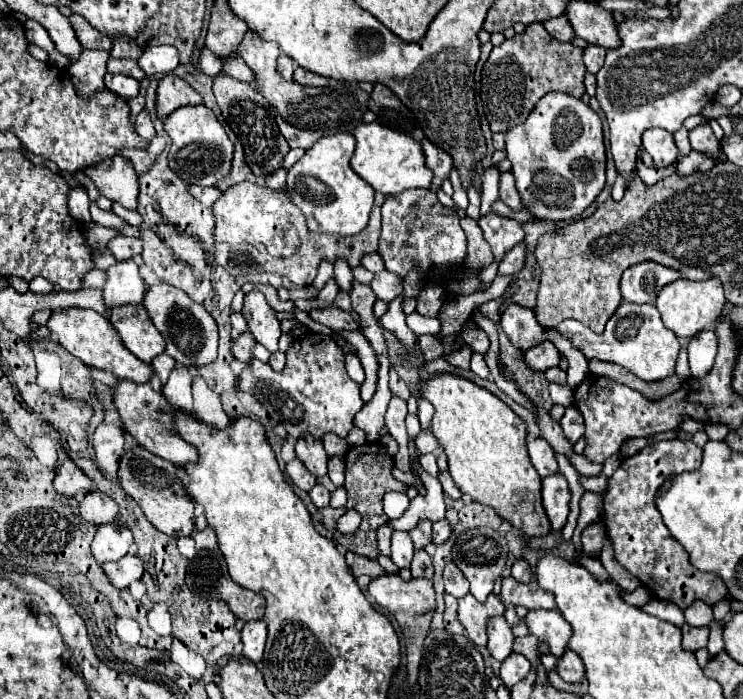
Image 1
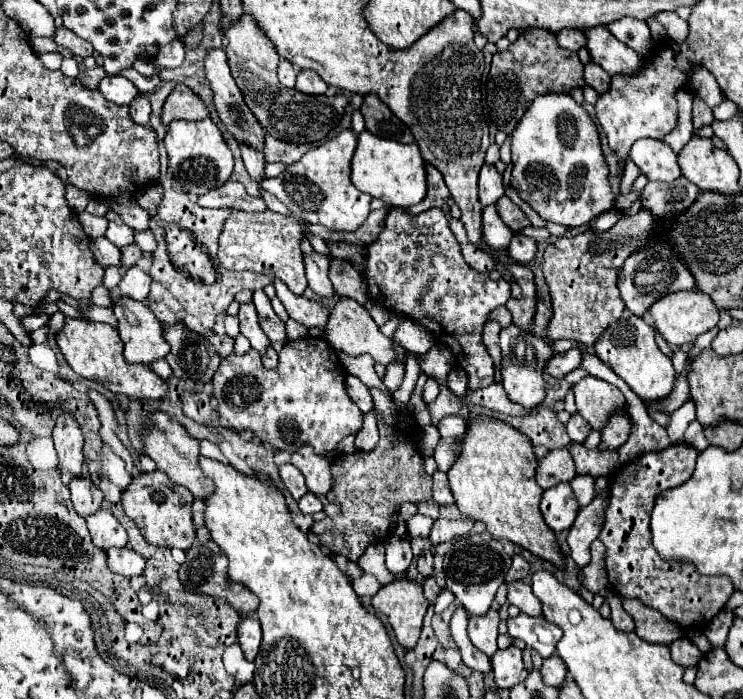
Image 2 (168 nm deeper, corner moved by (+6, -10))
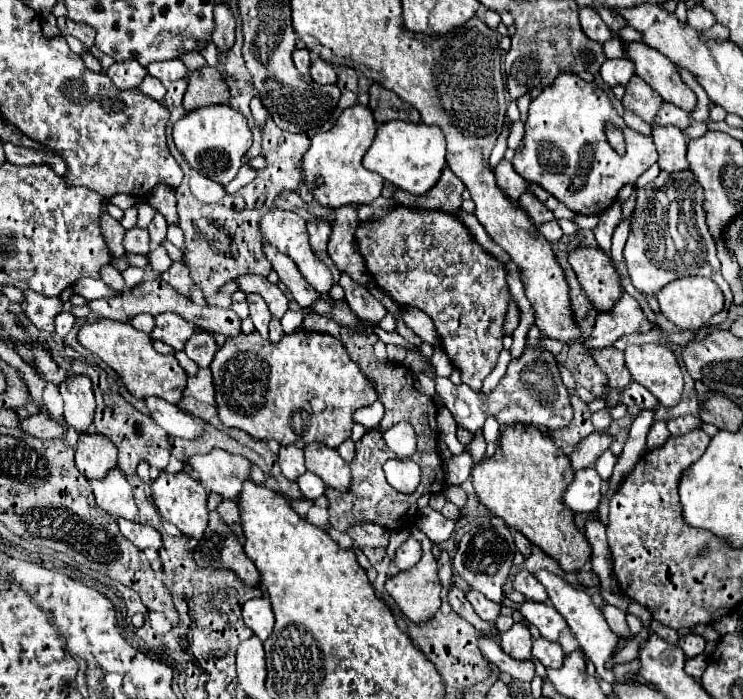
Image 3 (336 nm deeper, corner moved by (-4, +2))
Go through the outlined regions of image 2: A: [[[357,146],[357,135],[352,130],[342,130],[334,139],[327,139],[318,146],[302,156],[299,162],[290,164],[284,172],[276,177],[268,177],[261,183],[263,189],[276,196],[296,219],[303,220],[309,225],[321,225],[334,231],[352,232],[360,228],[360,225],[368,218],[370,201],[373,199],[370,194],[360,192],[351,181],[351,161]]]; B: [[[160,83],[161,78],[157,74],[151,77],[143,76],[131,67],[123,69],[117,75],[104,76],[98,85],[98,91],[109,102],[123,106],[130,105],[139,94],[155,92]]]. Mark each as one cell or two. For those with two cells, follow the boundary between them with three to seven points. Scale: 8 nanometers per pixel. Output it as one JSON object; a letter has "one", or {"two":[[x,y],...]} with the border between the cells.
{"A":"one","B":{"two":[[118,75],[125,77],[140,93]]}}

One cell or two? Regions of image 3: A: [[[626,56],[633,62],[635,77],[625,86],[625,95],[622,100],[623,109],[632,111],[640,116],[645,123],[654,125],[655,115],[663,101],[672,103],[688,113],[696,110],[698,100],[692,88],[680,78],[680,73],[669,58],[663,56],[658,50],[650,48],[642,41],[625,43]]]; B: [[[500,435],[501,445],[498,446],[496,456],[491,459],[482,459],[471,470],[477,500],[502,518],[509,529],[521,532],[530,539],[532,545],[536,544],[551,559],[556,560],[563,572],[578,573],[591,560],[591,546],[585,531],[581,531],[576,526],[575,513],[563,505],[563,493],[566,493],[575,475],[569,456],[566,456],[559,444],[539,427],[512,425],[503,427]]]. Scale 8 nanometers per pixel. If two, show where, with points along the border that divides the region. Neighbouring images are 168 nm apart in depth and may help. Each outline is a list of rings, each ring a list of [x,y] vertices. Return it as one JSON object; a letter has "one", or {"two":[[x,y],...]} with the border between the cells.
{"A":{"two":[[635,77],[639,76],[642,78],[661,97],[662,101]]},"B":"one"}

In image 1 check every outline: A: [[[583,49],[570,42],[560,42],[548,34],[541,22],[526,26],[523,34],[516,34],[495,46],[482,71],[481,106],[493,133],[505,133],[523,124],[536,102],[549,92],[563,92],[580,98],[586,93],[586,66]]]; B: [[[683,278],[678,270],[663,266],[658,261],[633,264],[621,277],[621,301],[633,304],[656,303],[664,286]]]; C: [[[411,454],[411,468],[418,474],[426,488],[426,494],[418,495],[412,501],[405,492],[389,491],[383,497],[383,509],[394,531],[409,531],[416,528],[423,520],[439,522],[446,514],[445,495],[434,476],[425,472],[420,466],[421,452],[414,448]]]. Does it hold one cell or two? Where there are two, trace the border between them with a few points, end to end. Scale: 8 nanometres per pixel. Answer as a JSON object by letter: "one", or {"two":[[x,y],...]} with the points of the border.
{"A":"one","B":"one","C":{"two":[[411,501],[399,517],[390,521]]}}

